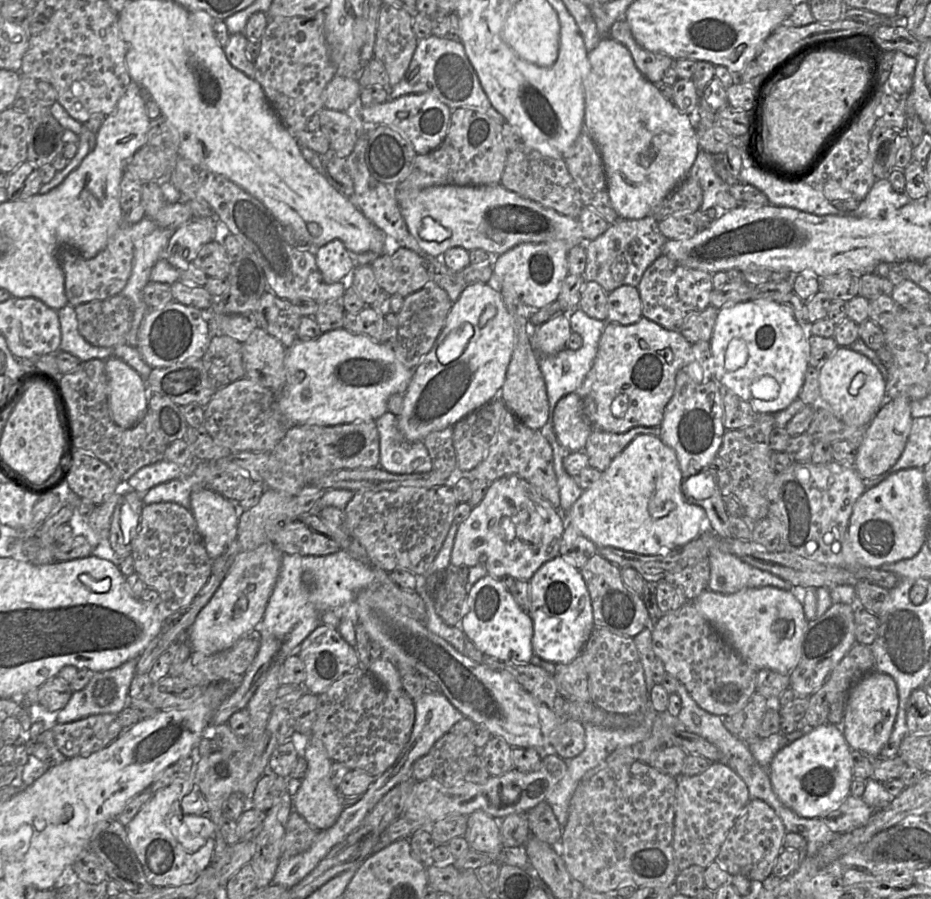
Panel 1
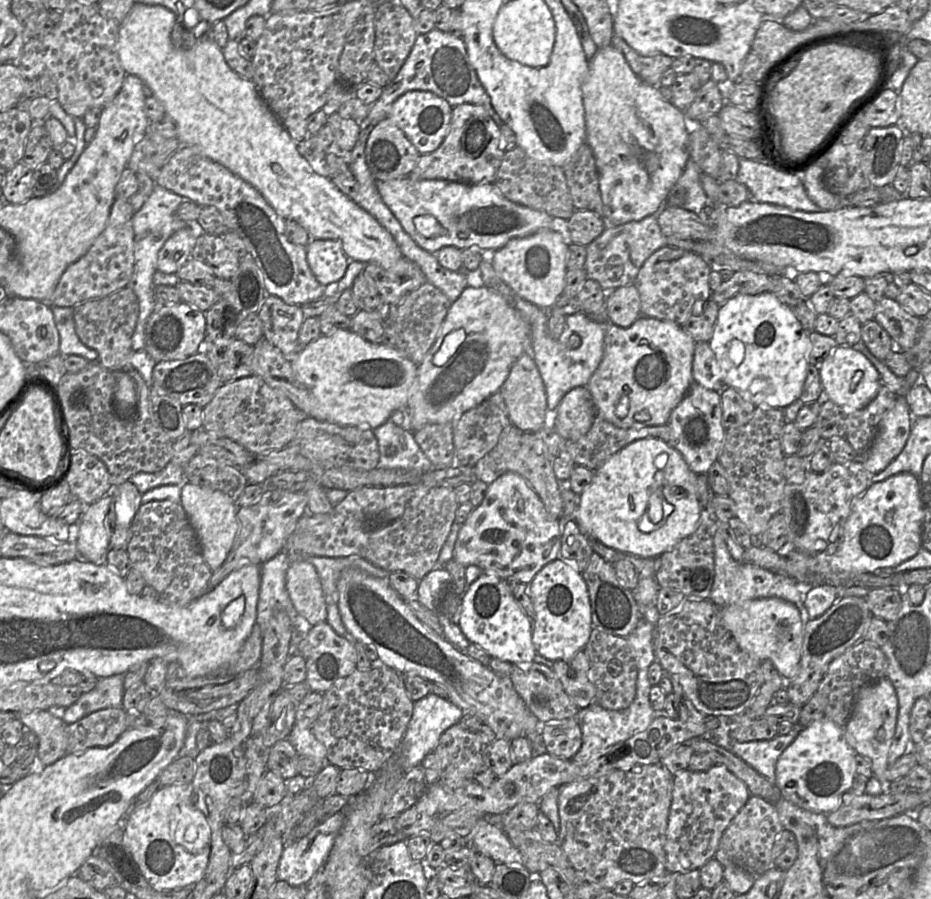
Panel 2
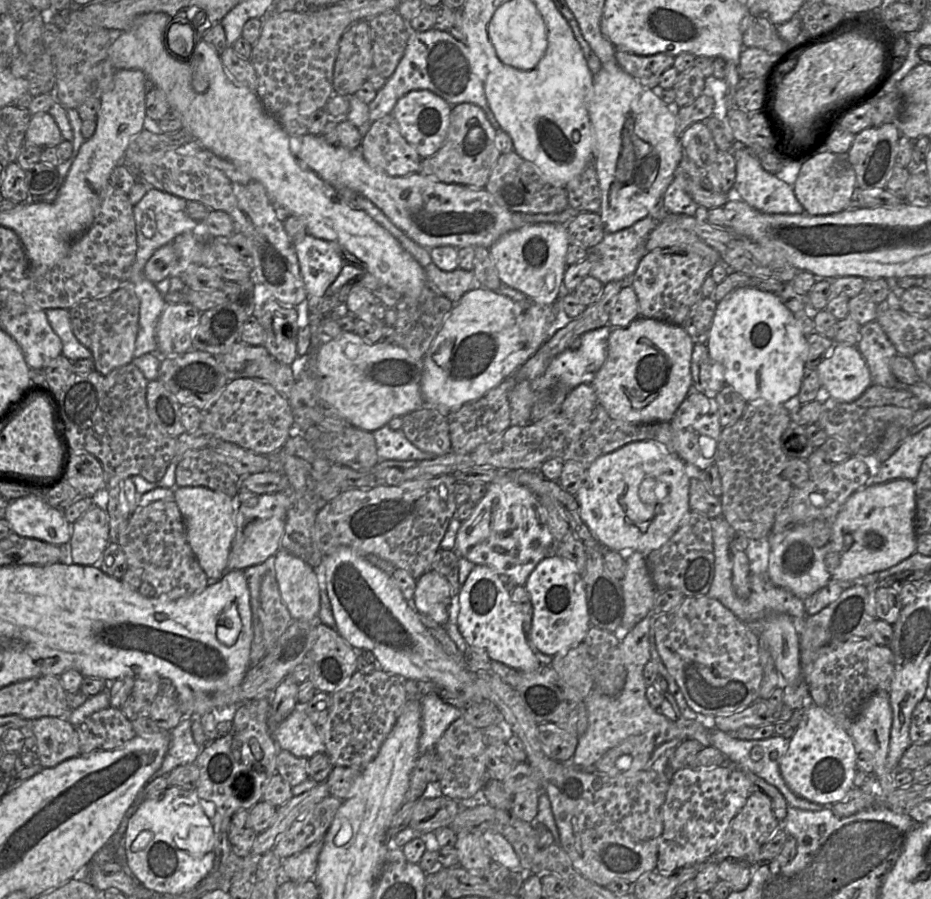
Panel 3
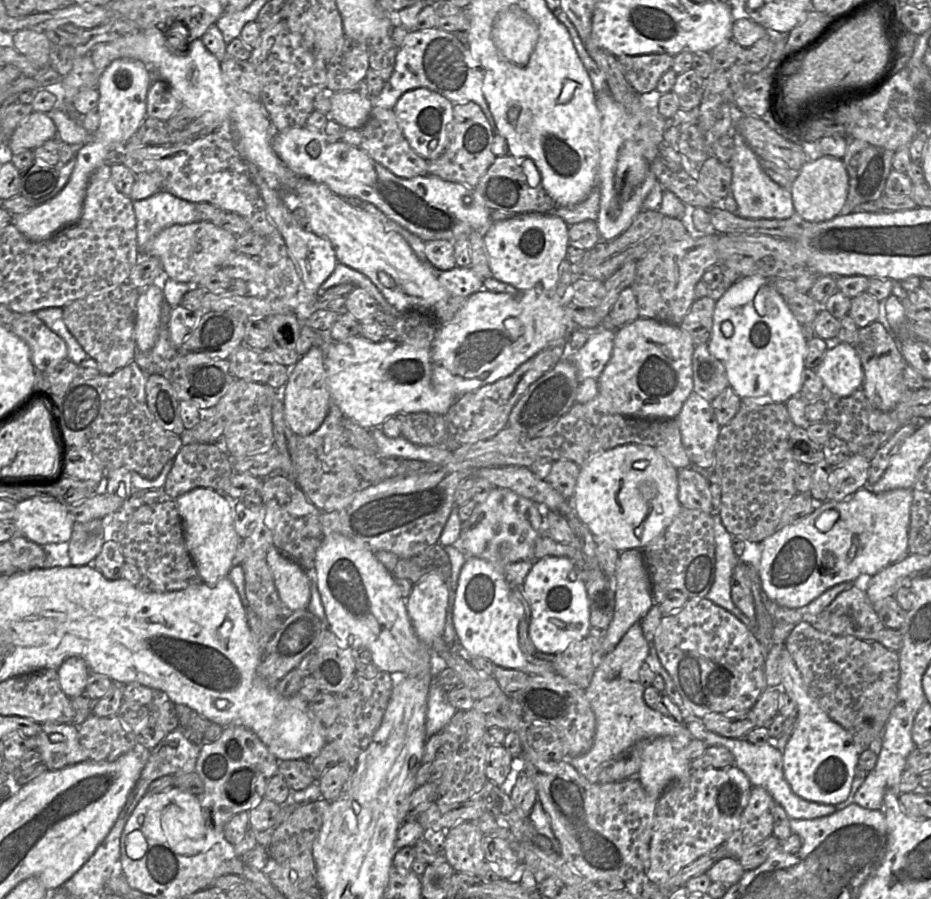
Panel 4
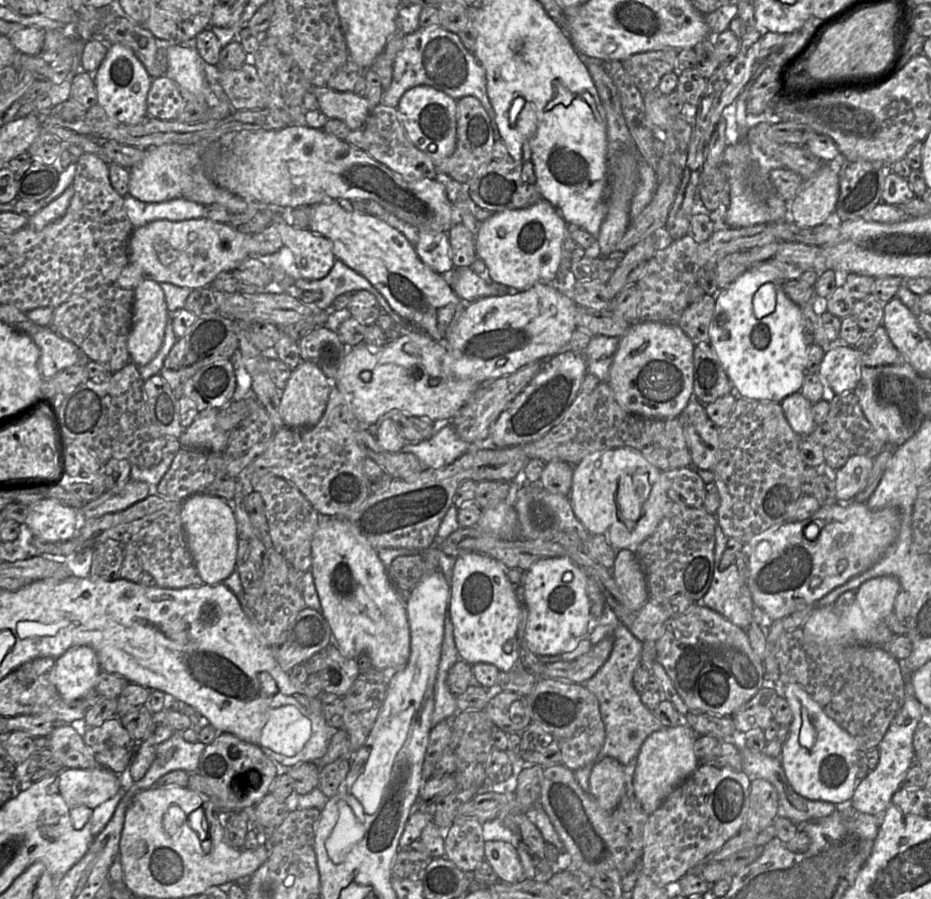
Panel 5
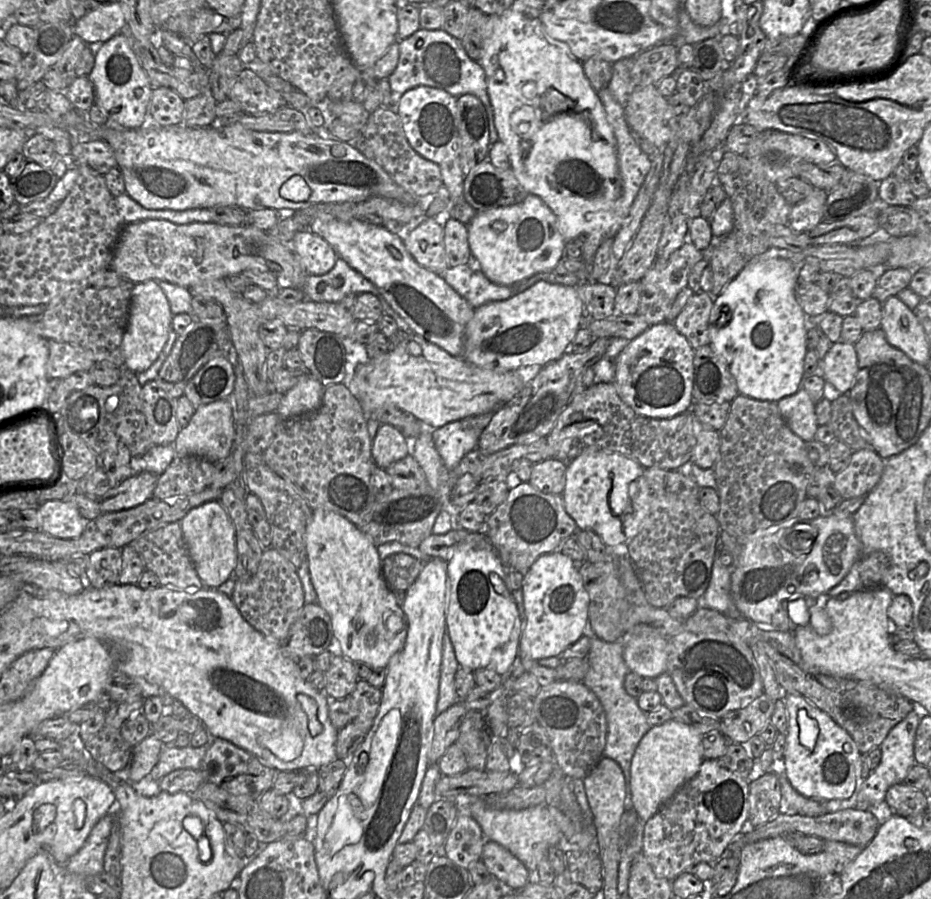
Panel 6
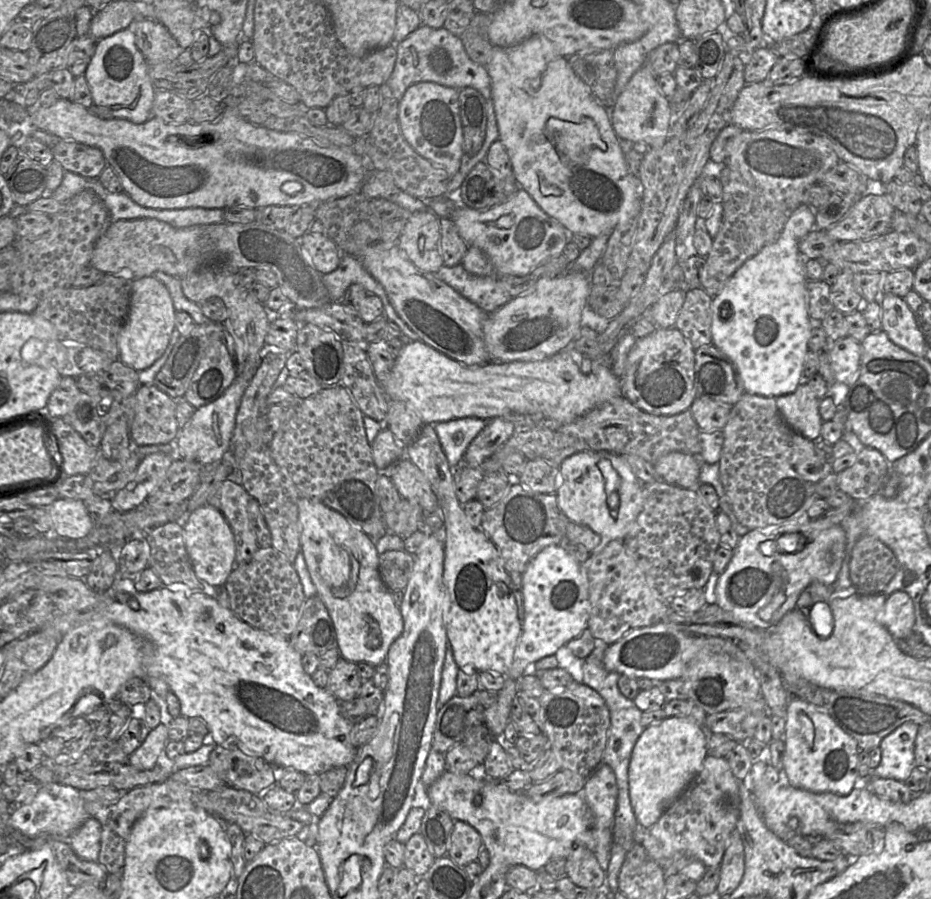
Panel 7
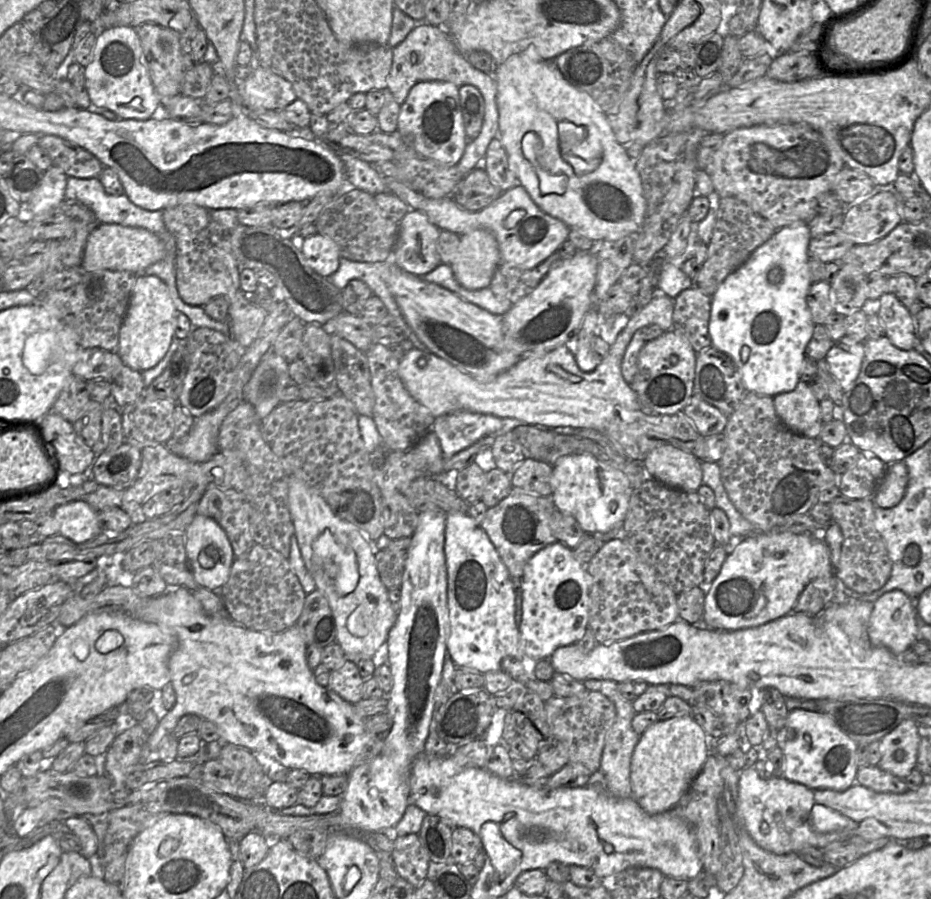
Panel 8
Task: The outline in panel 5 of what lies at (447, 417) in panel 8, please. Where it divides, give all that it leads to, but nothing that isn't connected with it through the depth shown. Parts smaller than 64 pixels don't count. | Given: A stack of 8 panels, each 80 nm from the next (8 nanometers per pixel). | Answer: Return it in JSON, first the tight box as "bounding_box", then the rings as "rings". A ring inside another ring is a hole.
{"bounding_box":[401,422,471,468],"rings":[[[451,422],[442,427],[431,438],[419,443],[407,442],[401,452],[414,454],[424,467],[442,468],[462,456],[471,444],[462,440]]]}

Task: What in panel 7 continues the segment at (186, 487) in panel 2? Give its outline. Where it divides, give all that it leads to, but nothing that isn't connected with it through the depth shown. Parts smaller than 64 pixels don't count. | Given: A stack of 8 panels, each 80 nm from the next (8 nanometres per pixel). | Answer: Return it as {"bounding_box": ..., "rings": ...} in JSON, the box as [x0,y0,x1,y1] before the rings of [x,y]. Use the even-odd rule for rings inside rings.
{"bounding_box":[182,504,236,587],"rings":[[[205,504],[187,513],[182,523],[186,550],[195,575],[207,587],[224,586],[236,563],[234,535],[225,517],[215,507]]]}

